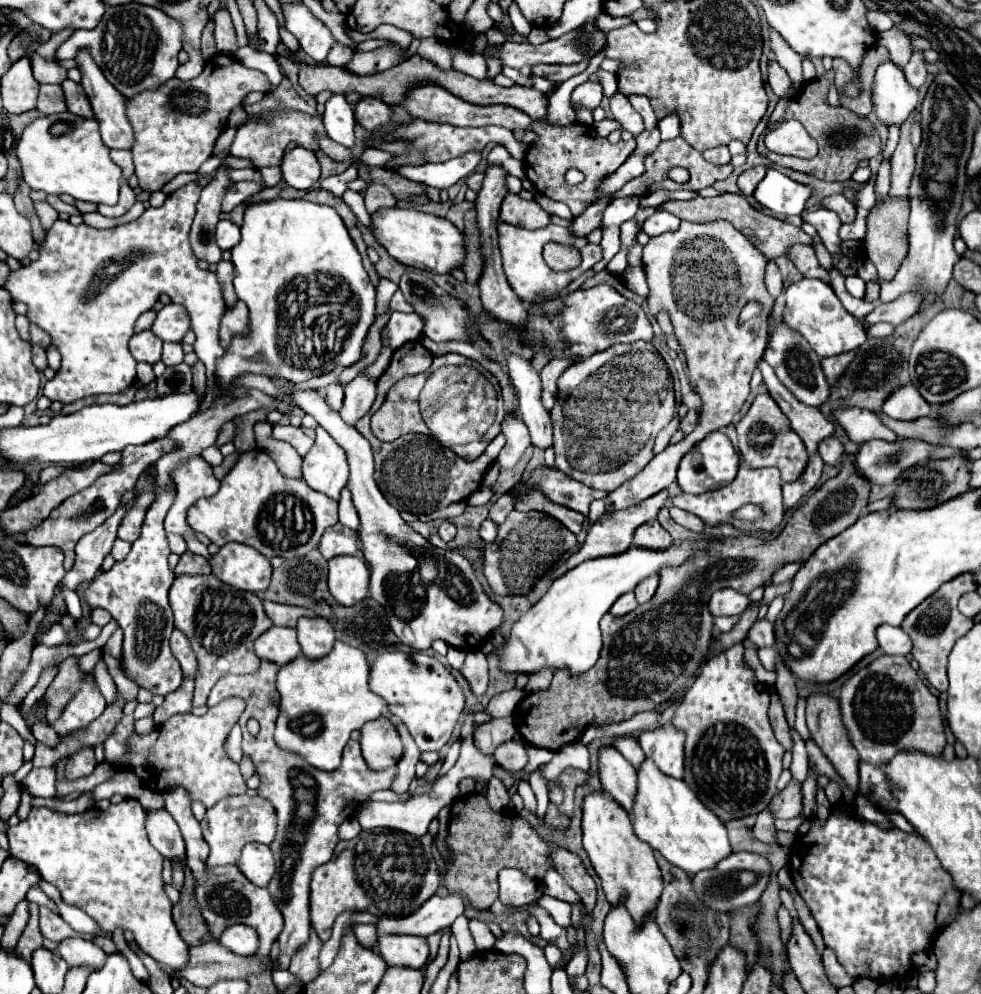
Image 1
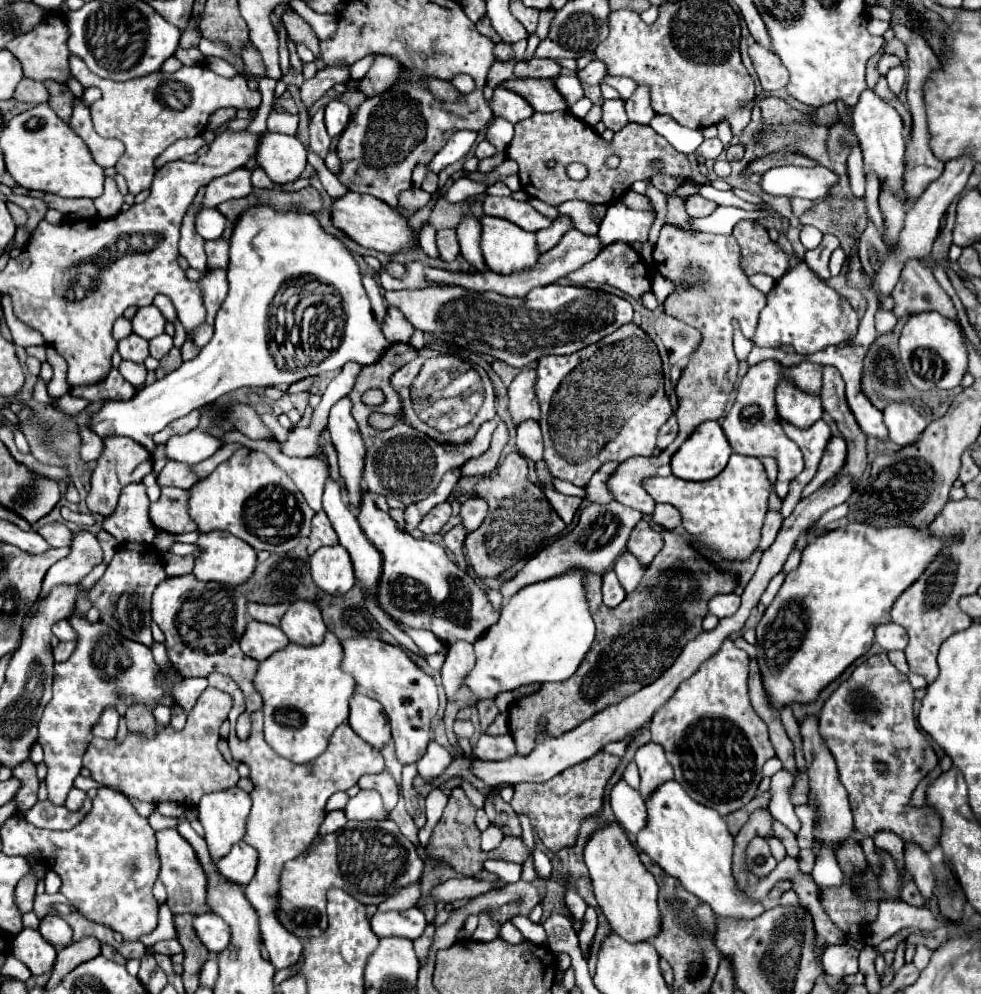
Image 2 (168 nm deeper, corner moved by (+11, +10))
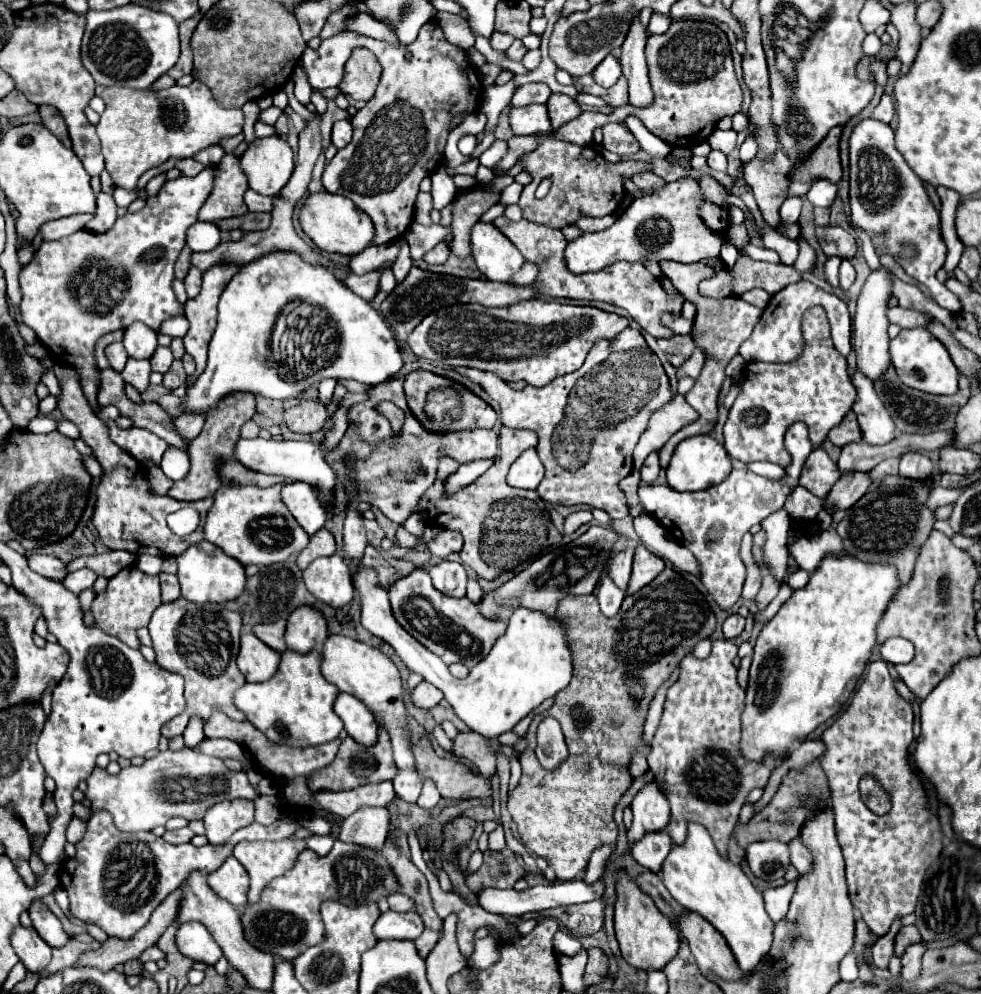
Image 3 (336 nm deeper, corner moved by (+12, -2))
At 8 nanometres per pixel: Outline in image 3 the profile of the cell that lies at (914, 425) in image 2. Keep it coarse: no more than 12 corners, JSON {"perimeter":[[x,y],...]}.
{"perimeter":[[916,450],[900,456],[900,476],[936,476],[934,462]]}

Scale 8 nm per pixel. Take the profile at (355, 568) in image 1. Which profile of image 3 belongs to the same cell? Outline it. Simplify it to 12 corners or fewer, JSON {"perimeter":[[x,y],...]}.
{"perimeter":[[340,554],[314,560],[304,582],[314,598],[334,608],[354,596]]}

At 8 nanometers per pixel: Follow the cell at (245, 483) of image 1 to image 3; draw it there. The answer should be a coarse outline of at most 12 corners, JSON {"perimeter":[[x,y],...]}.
{"perimeter":[[224,484],[204,538],[242,564],[280,564],[310,536],[282,486]]}

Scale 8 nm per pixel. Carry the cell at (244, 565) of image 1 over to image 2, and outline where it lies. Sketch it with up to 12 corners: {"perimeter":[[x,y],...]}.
{"perimeter":[[199,534],[193,574],[239,586],[255,550],[233,534]]}

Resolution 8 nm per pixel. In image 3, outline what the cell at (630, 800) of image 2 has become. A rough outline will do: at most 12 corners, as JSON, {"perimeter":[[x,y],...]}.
{"perimeter":[[646,832],[630,850],[638,864],[658,872],[668,856],[670,836]]}

